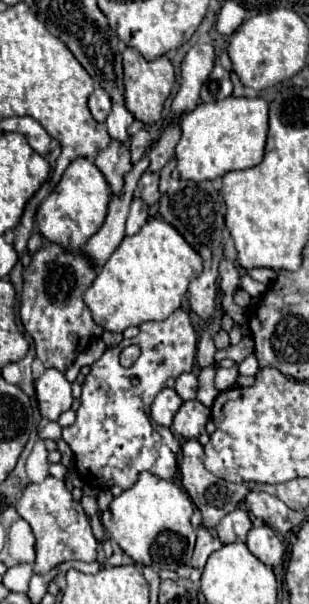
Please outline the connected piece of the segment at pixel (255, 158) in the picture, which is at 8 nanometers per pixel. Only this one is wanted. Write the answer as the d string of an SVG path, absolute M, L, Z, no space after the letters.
M228 96L220 102L198 104L180 120L182 138L176 144L174 178L184 180L214 180L232 170L252 168L264 158L264 144L268 134L268 102L262 96L238 98Z

